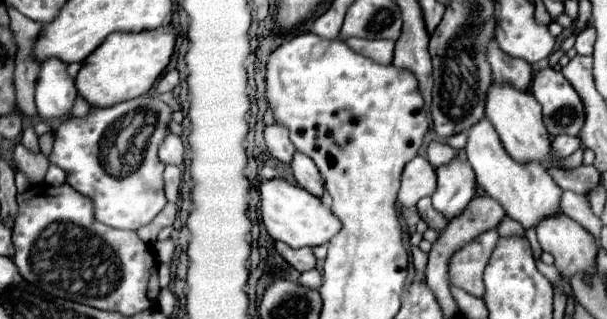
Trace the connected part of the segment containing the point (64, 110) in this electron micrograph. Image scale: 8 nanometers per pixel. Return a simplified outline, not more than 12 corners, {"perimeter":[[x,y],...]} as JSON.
{"perimeter":[[61,59],[39,63],[35,105],[43,119],[65,119],[77,97]]}

